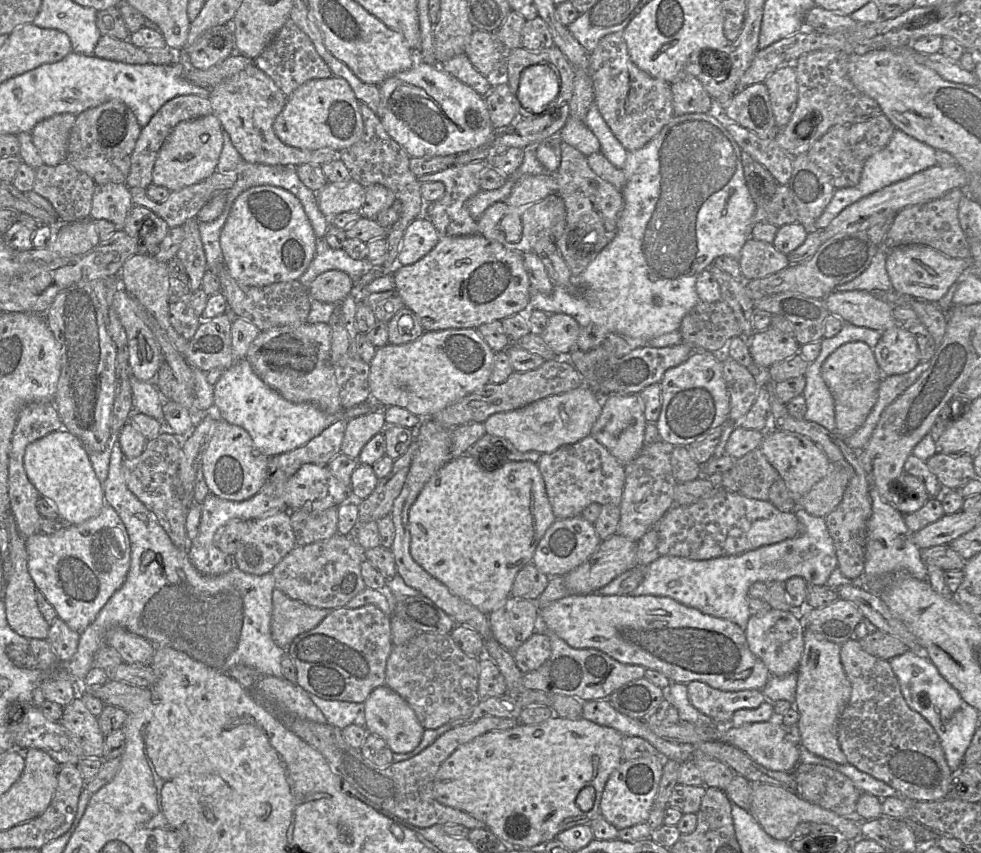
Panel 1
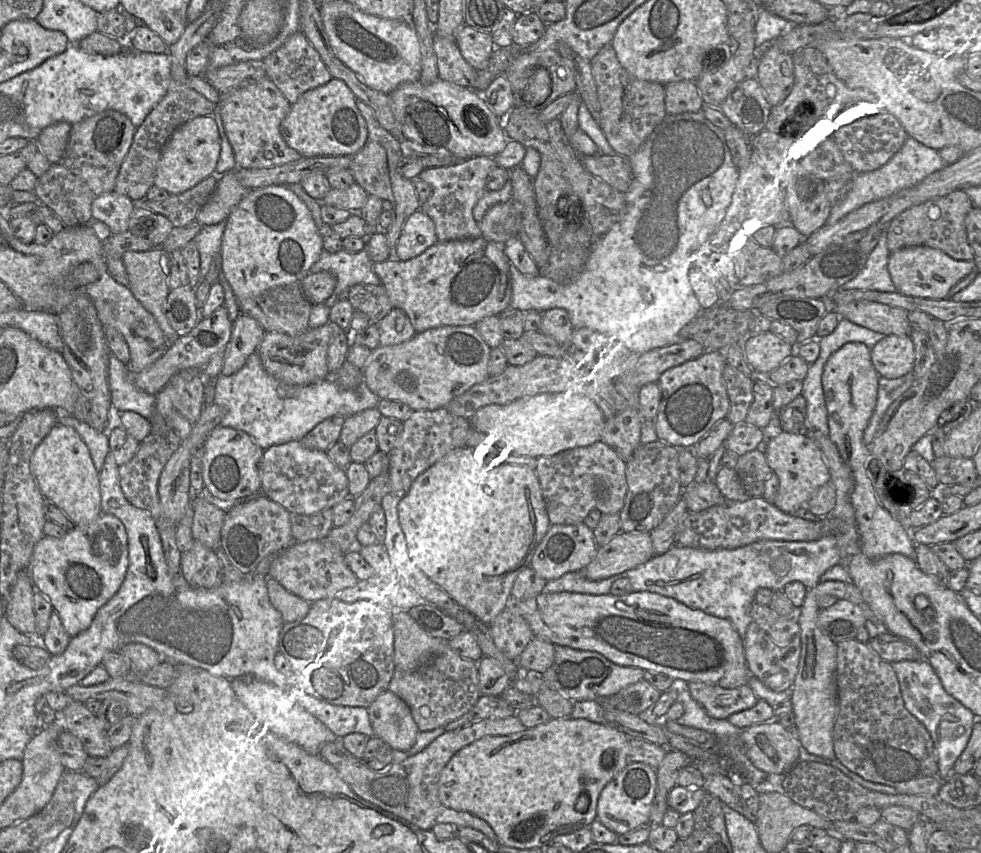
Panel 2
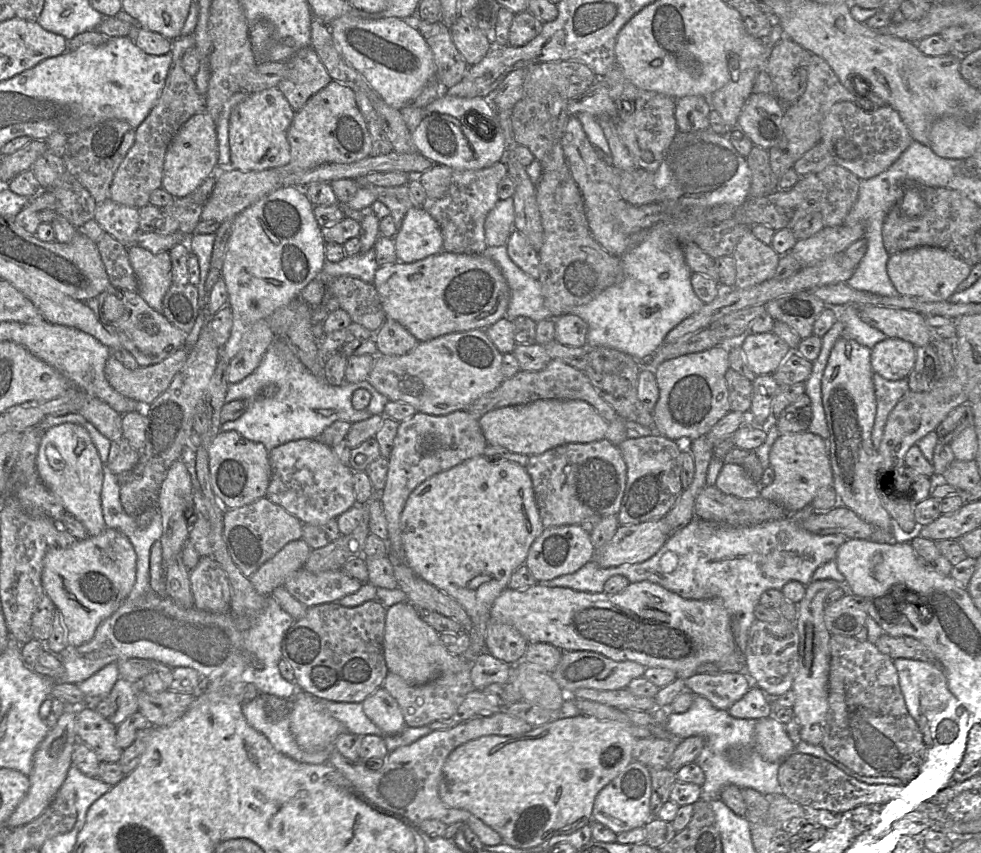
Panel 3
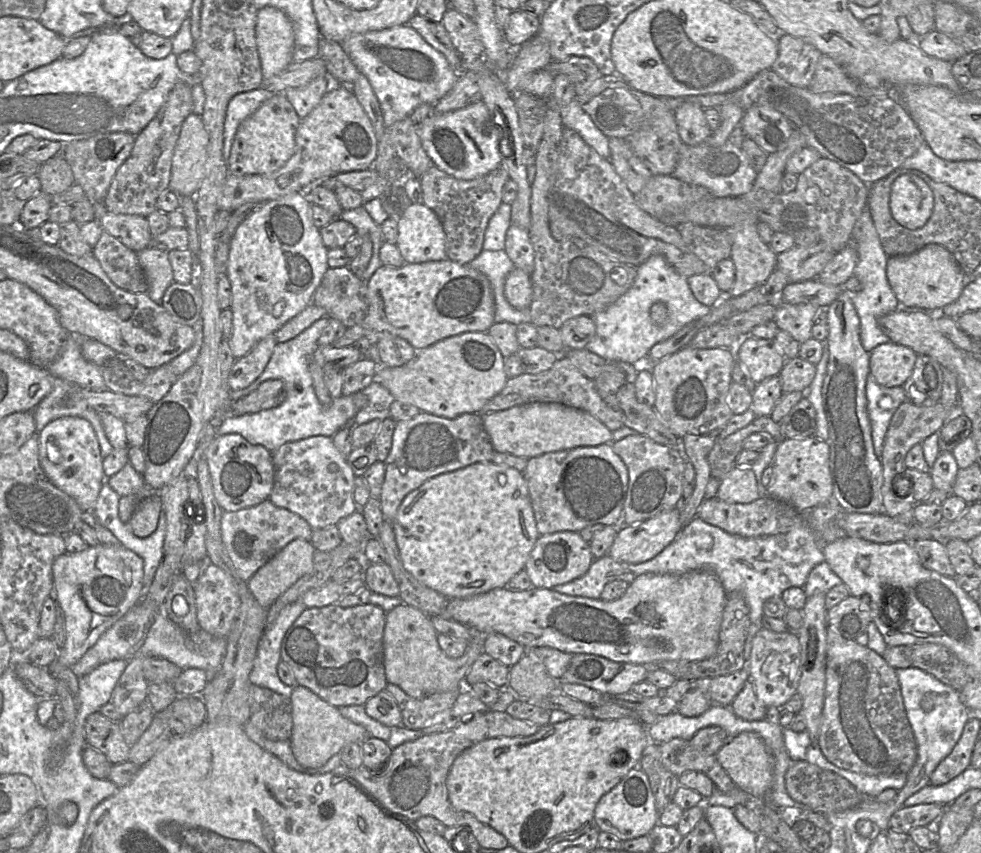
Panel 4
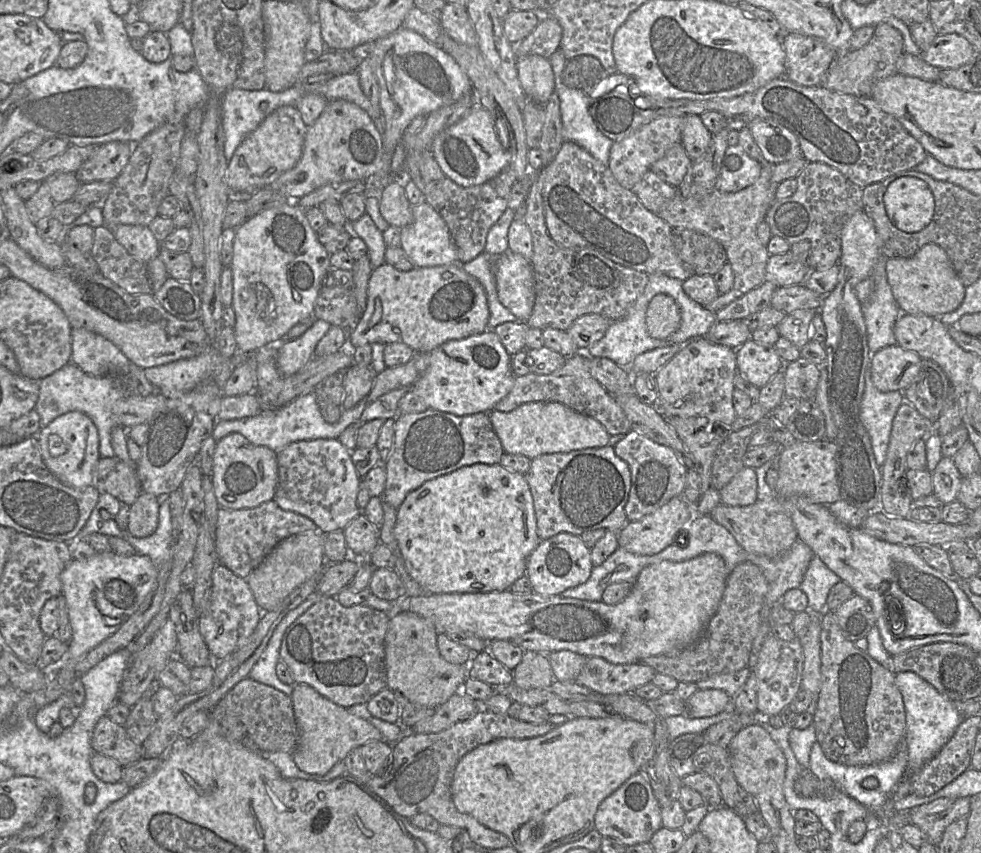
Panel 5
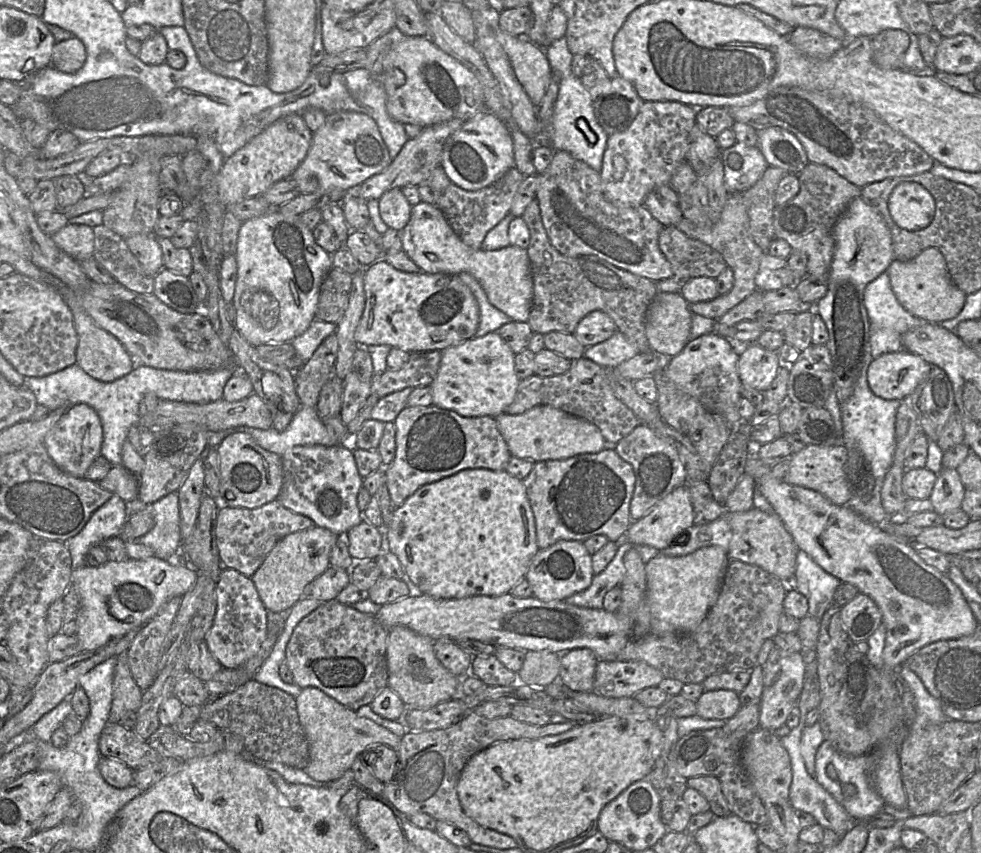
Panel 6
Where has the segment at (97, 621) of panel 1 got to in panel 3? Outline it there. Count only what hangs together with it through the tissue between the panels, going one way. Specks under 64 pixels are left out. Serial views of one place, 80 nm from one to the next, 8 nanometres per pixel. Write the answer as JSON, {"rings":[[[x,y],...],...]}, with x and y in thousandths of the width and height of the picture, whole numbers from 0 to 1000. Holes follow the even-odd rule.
{"rings":[[[69,484],[61,488],[47,488],[38,502],[45,506],[51,501],[64,496],[75,496],[85,499],[91,508],[93,516],[100,528],[103,540],[106,544],[106,558],[103,573],[104,604],[109,619],[124,624],[133,634],[139,652],[139,679],[135,692],[122,712],[99,735],[95,748],[80,758],[68,757],[63,764],[55,767],[66,782],[65,791],[58,796],[58,801],[64,802],[67,798],[85,800],[100,788],[102,784],[113,777],[120,777],[133,773],[148,773],[163,776],[173,783],[190,782],[200,785],[209,798],[223,796],[230,792],[234,796],[245,796],[250,801],[258,802],[265,814],[276,814],[291,821],[299,821],[305,808],[300,800],[292,798],[285,790],[283,778],[287,773],[286,756],[288,747],[300,730],[300,725],[294,720],[277,698],[271,699],[271,712],[262,723],[260,729],[251,739],[243,737],[240,727],[234,717],[218,719],[203,715],[199,712],[189,714],[180,709],[170,696],[168,685],[168,672],[166,673],[165,661],[165,606],[163,599],[156,604],[153,615],[149,620],[142,620],[139,607],[129,603],[122,587],[122,569],[120,558],[108,547],[113,516],[108,513],[95,497],[90,495],[81,484]]]}

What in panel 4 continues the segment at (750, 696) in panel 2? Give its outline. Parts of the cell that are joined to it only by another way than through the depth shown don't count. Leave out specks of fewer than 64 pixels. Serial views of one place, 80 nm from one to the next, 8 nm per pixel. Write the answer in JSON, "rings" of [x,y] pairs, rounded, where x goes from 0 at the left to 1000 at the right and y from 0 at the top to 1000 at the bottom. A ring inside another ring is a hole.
{"rings":[[[760,783],[742,791],[720,794],[704,798],[704,807],[717,811],[726,826],[744,828],[764,797]]]}

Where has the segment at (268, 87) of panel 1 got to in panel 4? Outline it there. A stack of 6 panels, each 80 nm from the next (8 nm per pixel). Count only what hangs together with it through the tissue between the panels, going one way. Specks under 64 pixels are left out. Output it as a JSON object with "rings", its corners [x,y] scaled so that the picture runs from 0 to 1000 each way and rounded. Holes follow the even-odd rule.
{"rings":[[[281,109],[249,140],[240,156],[231,189],[232,204],[267,205],[286,197],[299,182],[306,138],[288,109]]]}

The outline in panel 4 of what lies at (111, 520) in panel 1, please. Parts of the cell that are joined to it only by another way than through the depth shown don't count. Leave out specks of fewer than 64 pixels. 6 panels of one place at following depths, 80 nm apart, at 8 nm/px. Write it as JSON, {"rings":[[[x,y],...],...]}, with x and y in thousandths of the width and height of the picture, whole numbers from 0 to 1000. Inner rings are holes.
{"rings":[[[124,638],[91,640],[80,648],[65,648],[53,662],[54,698],[57,707],[65,717],[67,728],[67,754],[62,761],[59,777],[73,782],[98,755],[102,746],[119,727],[125,723],[146,699],[146,655]]]}

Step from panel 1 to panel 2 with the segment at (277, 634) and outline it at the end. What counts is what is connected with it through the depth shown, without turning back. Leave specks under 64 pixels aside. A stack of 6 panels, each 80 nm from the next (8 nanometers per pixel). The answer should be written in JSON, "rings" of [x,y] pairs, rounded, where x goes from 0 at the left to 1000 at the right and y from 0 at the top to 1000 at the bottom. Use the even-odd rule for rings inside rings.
{"rings":[[[272,678],[272,689],[277,709],[285,717],[292,732],[311,726],[317,708],[294,694],[277,678]]]}

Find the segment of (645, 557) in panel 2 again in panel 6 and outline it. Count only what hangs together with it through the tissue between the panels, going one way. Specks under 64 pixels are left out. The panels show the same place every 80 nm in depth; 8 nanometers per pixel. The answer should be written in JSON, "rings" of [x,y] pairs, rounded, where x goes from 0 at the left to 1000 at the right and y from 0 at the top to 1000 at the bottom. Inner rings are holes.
{"rings":[[[701,567],[688,572],[655,607],[645,611],[637,632],[648,639],[678,644],[700,626],[708,599]]]}

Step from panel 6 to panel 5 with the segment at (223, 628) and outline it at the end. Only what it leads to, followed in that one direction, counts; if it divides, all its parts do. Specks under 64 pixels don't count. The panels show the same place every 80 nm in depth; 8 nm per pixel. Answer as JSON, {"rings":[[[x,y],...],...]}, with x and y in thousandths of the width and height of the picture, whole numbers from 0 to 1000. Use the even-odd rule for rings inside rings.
{"rings":[[[221,661],[216,671],[216,691],[213,706],[203,722],[203,739],[217,773],[224,775],[247,758],[261,737],[270,717],[273,716],[265,714],[251,679],[244,676],[229,662]]]}

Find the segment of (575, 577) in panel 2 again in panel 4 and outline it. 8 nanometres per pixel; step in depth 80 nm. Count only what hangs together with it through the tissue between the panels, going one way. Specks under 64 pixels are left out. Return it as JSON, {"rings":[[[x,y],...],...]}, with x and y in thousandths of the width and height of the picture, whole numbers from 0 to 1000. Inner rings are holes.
{"rings":[[[621,651],[606,655],[601,666],[594,675],[577,685],[568,686],[564,691],[581,699],[611,702],[619,683],[626,680],[633,680],[629,678],[629,672],[626,668],[622,668],[624,665],[632,665],[632,660],[624,655]]]}

